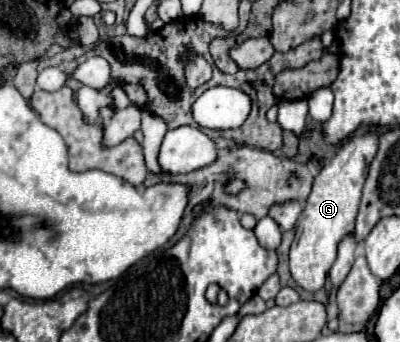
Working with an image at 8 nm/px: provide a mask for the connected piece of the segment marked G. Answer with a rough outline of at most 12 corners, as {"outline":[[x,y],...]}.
{"outline":[[377,134],[353,136],[313,180],[289,270],[325,286],[353,232]]}

